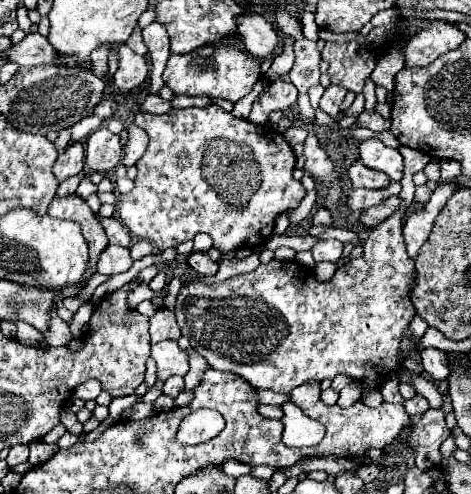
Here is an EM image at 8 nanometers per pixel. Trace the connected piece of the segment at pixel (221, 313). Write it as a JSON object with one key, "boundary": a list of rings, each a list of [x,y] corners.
{"boundary":[[[401,146],[399,149],[404,161],[404,173],[403,190],[399,194],[401,198],[401,208],[397,208],[397,212],[393,212],[381,226],[375,226],[369,236],[367,236],[367,244],[363,244],[363,256],[361,258],[355,258],[351,260],[351,264],[339,268],[335,272],[335,278],[331,278],[329,282],[319,282],[313,274],[313,270],[309,268],[301,268],[297,262],[279,262],[279,260],[271,260],[269,264],[259,264],[253,272],[249,274],[241,274],[241,276],[235,276],[235,278],[229,278],[221,284],[203,284],[203,282],[189,282],[187,286],[183,286],[177,294],[177,302],[175,302],[175,318],[177,318],[177,324],[181,328],[181,334],[189,338],[191,342],[191,348],[197,350],[211,368],[215,370],[227,370],[227,372],[233,372],[241,378],[245,378],[253,388],[261,388],[261,390],[273,390],[273,392],[285,392],[289,394],[293,388],[309,382],[309,380],[333,380],[335,374],[345,374],[349,376],[349,380],[353,382],[359,382],[359,384],[365,384],[365,386],[383,386],[385,382],[389,382],[397,372],[399,372],[399,360],[401,360],[401,340],[405,338],[407,334],[407,328],[415,316],[415,308],[409,300],[409,294],[411,294],[411,288],[413,288],[413,282],[417,276],[415,274],[415,266],[413,266],[413,260],[407,256],[405,252],[405,242],[403,242],[403,216],[407,212],[407,208],[411,206],[413,202],[413,194],[415,194],[415,184],[413,184],[413,175],[422,171],[424,167],[429,163],[431,157],[419,150],[413,150],[406,146]]]}

